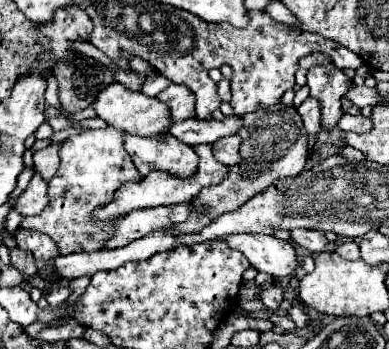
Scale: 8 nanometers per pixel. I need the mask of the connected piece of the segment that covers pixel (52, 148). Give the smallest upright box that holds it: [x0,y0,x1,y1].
[32,143,62,183]

